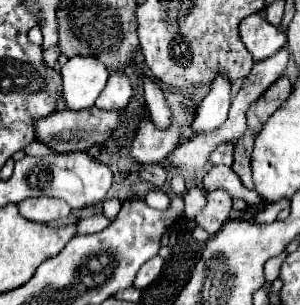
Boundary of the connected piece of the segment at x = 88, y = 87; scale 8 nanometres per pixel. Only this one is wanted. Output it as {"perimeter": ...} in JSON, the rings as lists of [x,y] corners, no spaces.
{"perimeter":[[[70,58],[62,66],[62,98],[68,110],[92,108],[108,80],[108,70],[94,58]]]}

